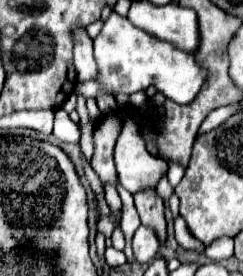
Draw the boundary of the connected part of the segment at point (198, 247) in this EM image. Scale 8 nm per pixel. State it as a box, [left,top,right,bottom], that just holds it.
[174,216,204,252]

